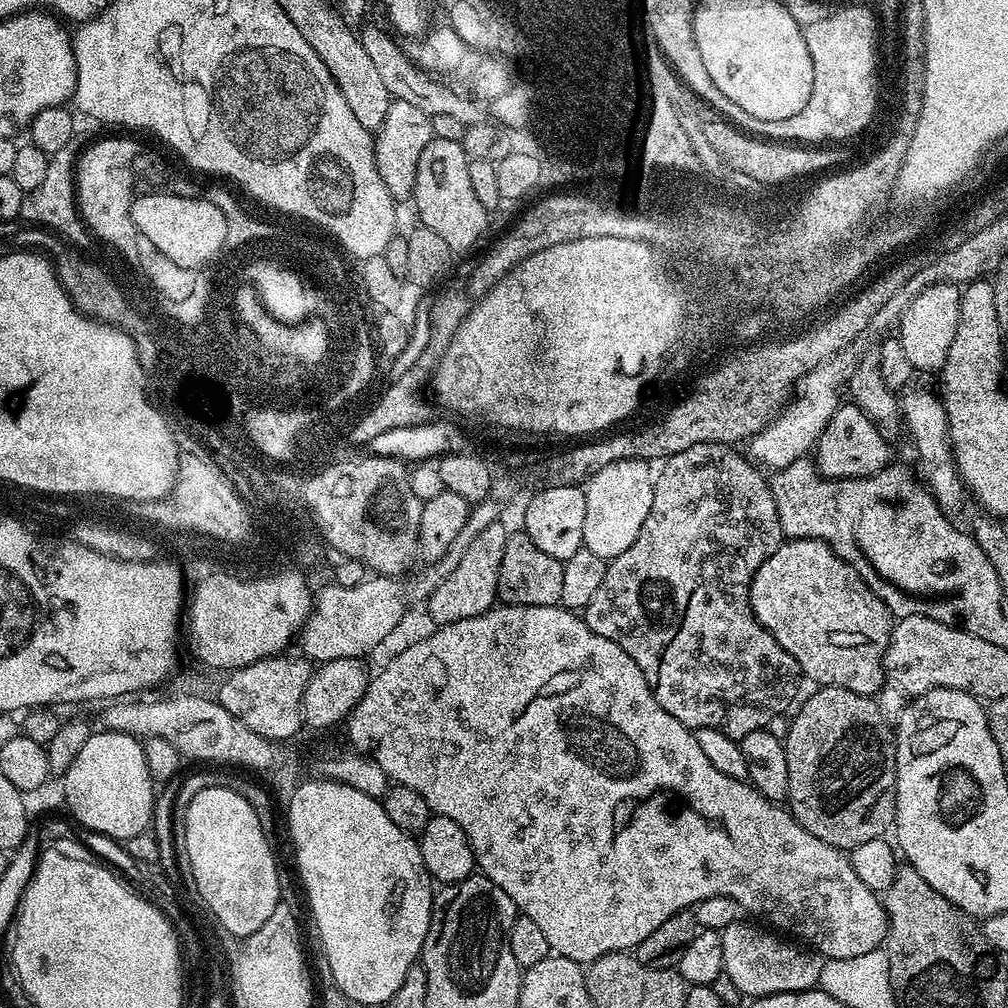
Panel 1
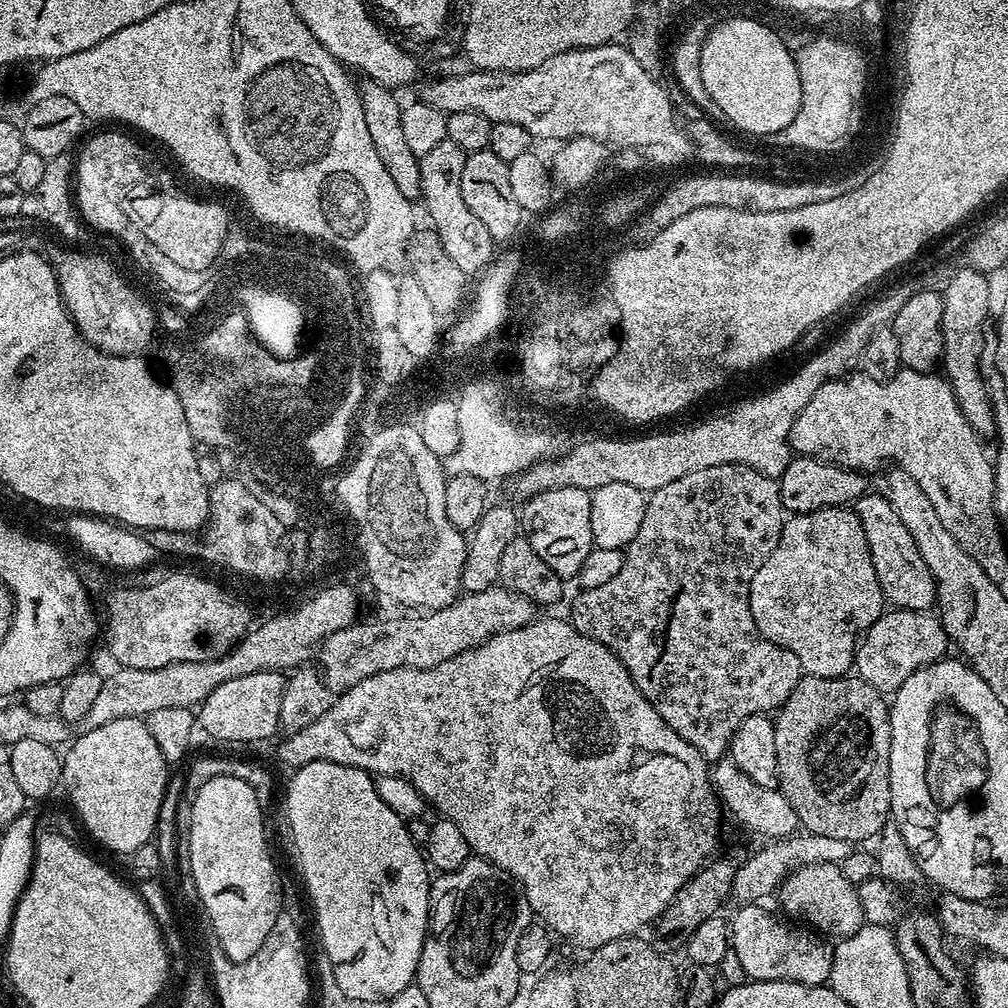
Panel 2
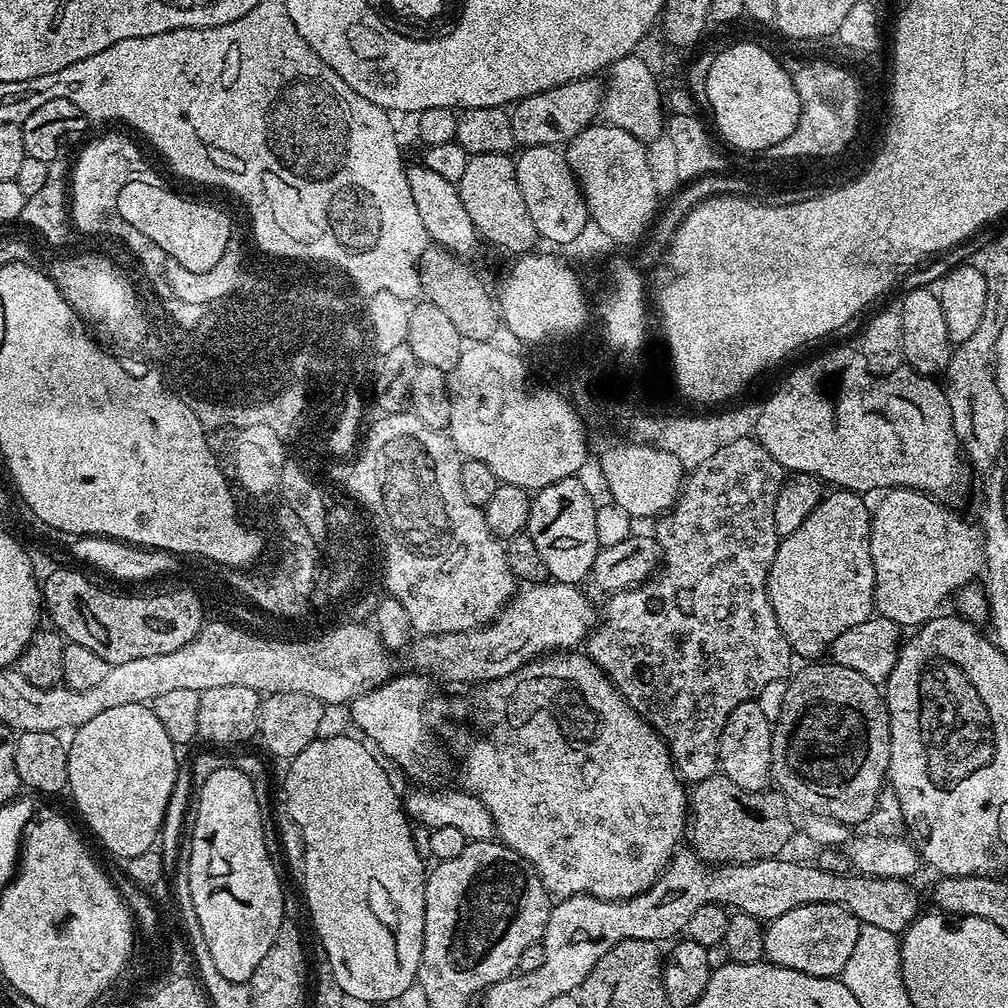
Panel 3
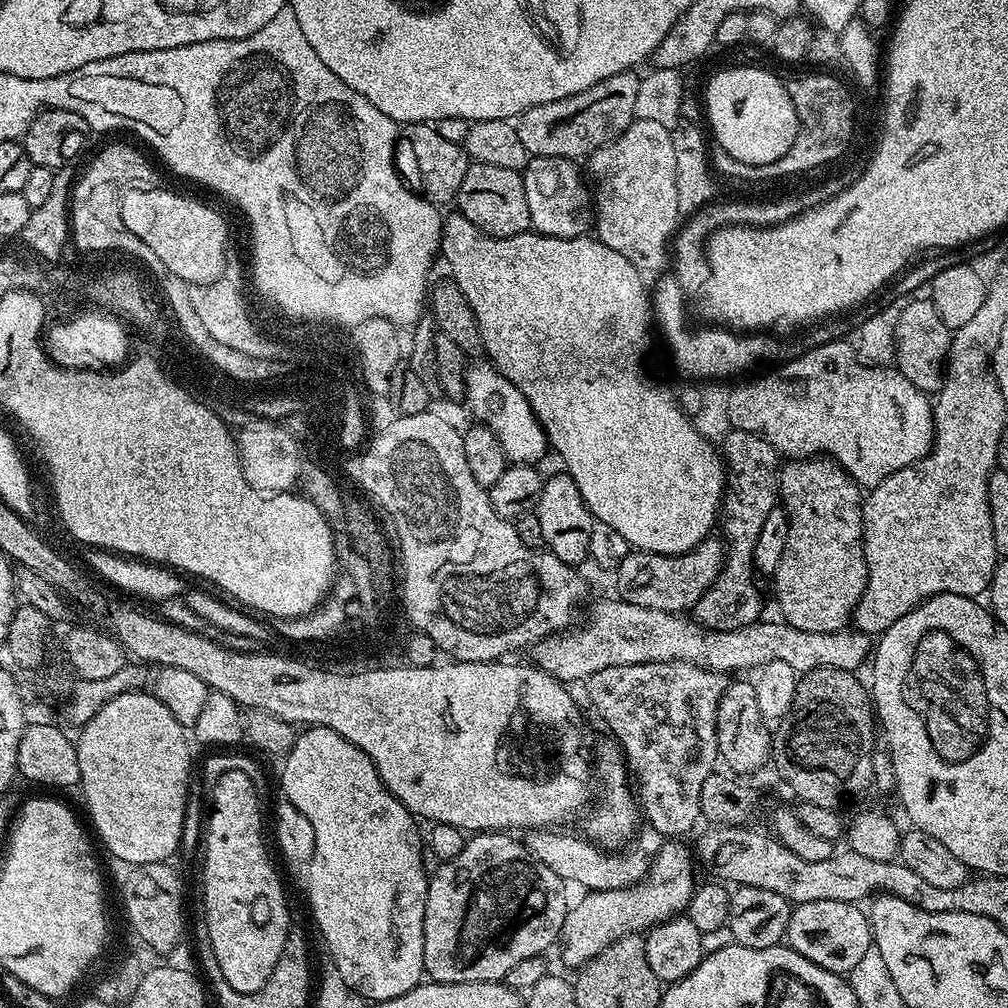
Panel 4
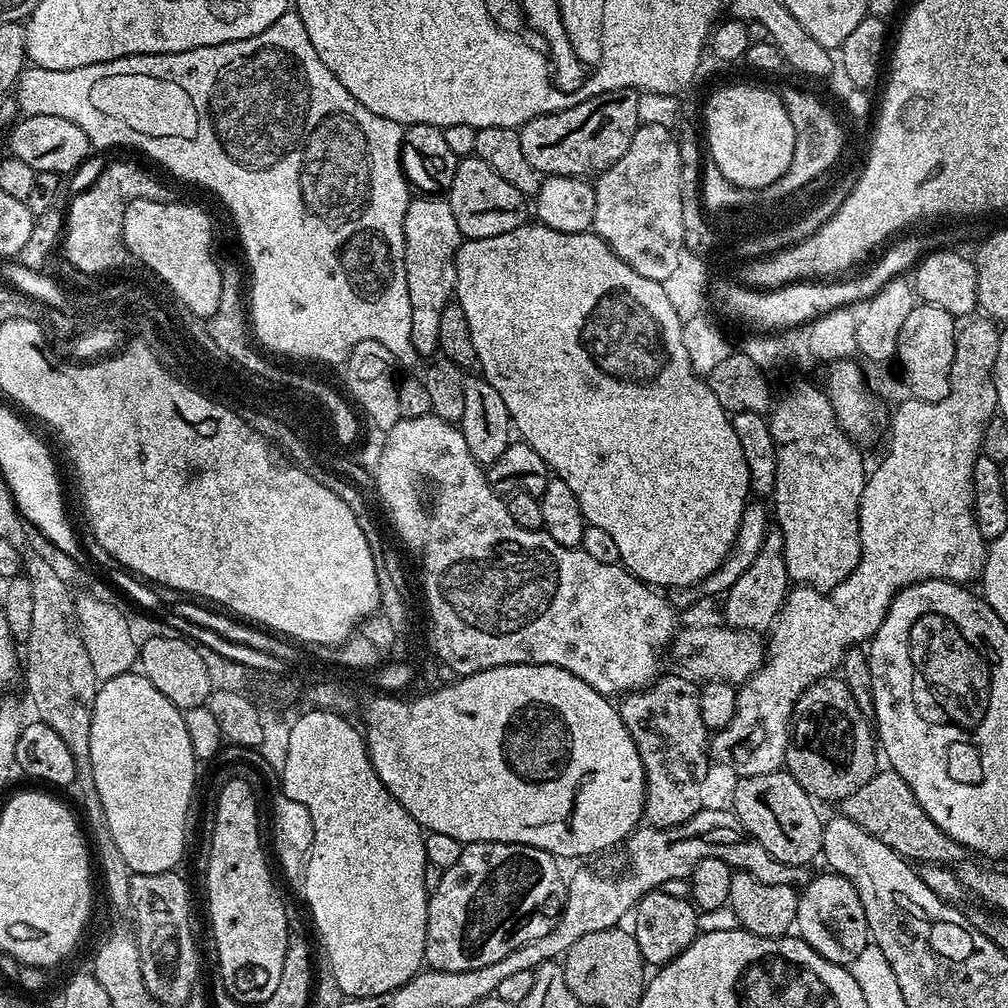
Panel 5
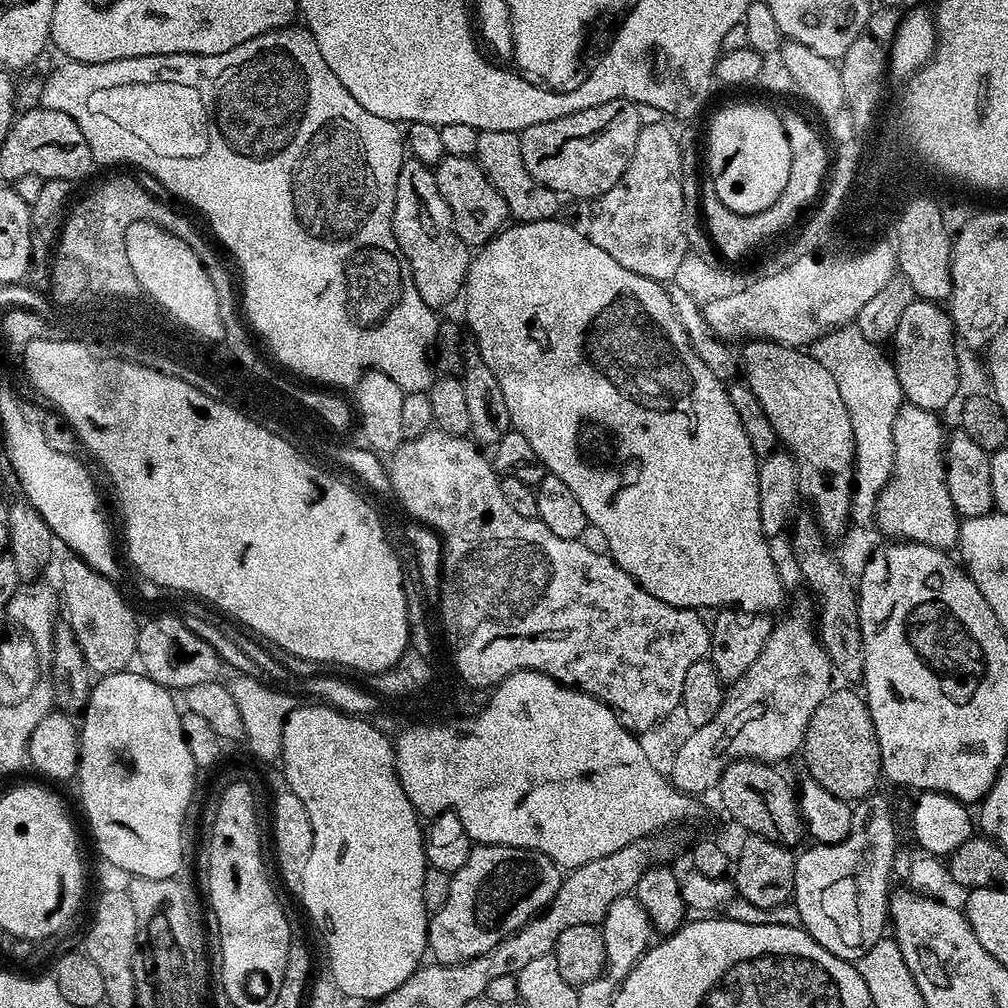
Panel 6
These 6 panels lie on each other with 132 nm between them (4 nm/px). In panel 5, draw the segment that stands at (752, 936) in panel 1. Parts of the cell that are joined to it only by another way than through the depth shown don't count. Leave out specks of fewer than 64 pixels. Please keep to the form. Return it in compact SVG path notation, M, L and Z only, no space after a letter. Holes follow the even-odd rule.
M825 873L818 877L815 875L801 889L796 910L796 930L816 953L835 964L848 966L870 942L868 923L853 884L838 873Z

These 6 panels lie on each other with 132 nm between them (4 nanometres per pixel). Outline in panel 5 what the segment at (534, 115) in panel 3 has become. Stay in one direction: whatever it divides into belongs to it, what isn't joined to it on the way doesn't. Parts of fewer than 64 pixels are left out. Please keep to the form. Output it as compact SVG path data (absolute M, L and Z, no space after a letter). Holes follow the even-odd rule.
M623 88L606 94L598 94L594 98L580 100L574 106L557 112L547 112L538 118L530 118L520 125L520 141L522 142L522 154L530 161L530 166L547 176L579 176L592 178L601 172L605 172L622 154L626 154L630 147L630 138L634 138L641 122L638 116L638 102L641 93L635 88Z

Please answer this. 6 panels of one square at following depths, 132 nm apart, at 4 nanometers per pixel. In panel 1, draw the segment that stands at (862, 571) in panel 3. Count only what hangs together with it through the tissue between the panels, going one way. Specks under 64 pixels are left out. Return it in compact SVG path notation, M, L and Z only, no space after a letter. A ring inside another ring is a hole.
M785 539L752 579L750 606L758 622L796 659L801 673L820 686L835 686L854 690L854 694L875 697L880 687L885 687L884 652L892 637L894 617L878 594L860 576L861 569L855 563L841 558L831 544L824 540Z

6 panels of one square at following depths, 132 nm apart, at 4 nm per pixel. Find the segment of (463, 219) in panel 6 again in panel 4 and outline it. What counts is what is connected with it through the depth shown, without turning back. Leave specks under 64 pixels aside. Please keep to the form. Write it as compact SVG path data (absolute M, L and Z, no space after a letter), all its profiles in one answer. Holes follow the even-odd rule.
M469 163L466 178L462 178L462 186L456 192L454 204L460 207L457 208L459 215L474 222L474 226L488 236L517 236L532 228L523 175L506 170L506 166Z

